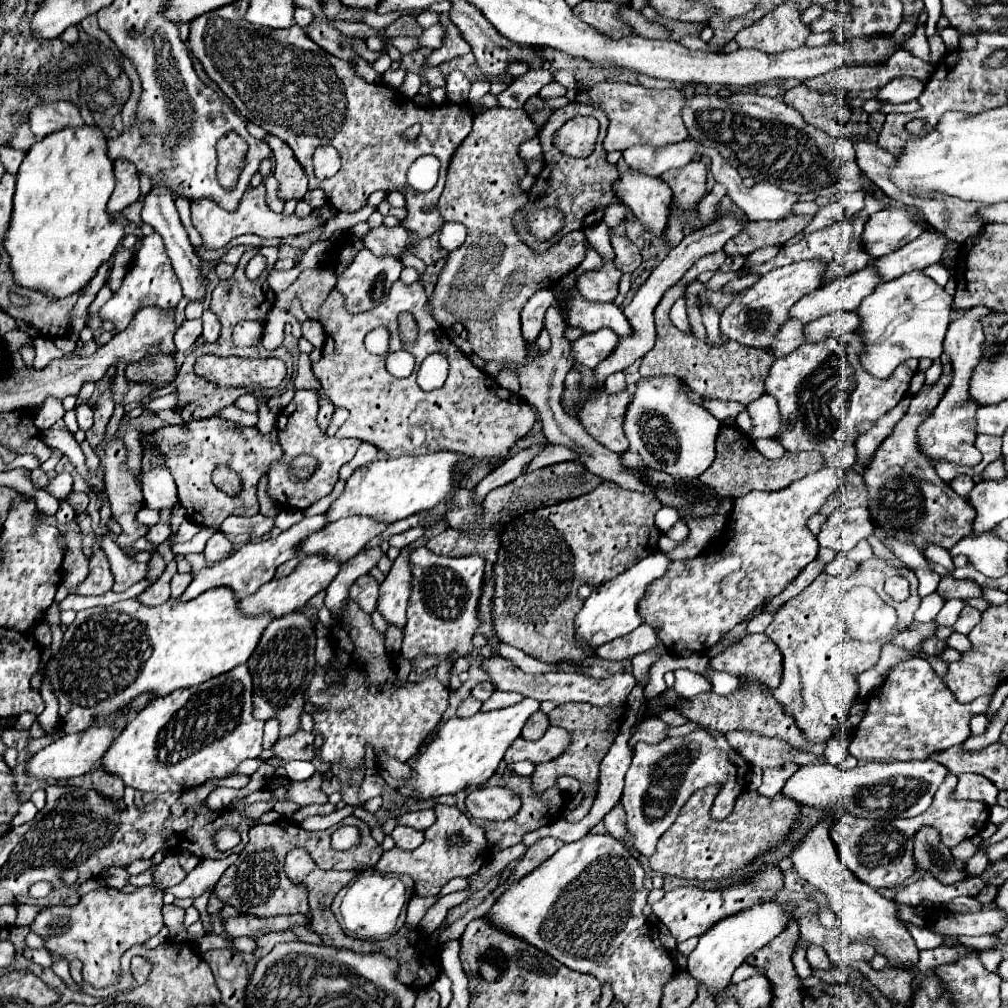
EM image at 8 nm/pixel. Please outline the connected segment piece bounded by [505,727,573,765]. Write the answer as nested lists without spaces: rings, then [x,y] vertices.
[[[549,727],[539,741],[527,741],[519,737],[505,753],[505,761],[531,761],[533,765],[553,761],[569,749],[573,737],[561,727]]]

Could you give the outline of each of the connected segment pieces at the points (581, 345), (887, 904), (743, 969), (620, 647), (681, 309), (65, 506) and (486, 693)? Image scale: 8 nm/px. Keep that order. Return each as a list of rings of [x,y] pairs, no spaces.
[[[599,329],[595,333],[585,333],[577,341],[573,341],[573,353],[579,363],[595,369],[603,359],[607,359],[615,351],[617,345],[617,333],[613,333],[611,329]]]
[[[829,821],[819,823],[805,837],[805,841],[791,855],[791,861],[797,873],[807,883],[811,883],[813,887],[817,887],[827,895],[831,909],[839,917],[839,929],[843,935],[849,935],[851,941],[863,941],[875,945],[877,953],[883,953],[893,965],[917,965],[919,949],[909,931],[899,923],[893,901],[879,895],[877,889],[857,879],[845,865],[841,865],[837,849],[829,837]]]
[[[743,963],[741,967],[737,967],[737,969],[735,969],[735,973],[733,973],[733,977],[731,977],[731,983],[739,983],[739,981],[743,981],[743,979],[751,977],[751,975],[757,975],[757,969],[753,969],[751,965]]]
[[[639,625],[635,631],[613,639],[597,649],[597,657],[617,661],[617,659],[631,659],[637,653],[649,651],[655,645],[655,631],[651,625]]]
[[[679,297],[673,307],[671,307],[671,321],[675,327],[679,327],[681,331],[691,331],[691,325],[687,321],[687,313],[685,313],[685,297]]]
[[[63,499],[61,503],[59,503],[59,509],[57,509],[57,519],[59,519],[59,523],[69,523],[73,517],[75,517],[75,511],[73,511],[73,507]]]
[[[483,681],[483,683],[477,683],[477,685],[475,685],[475,689],[471,691],[471,695],[473,695],[475,699],[479,699],[479,701],[487,701],[493,691],[495,691],[495,687],[493,687],[489,681]]]

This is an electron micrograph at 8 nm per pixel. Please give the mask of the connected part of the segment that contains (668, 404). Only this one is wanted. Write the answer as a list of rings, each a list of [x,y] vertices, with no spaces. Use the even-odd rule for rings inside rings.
[[[641,377],[635,387],[635,395],[623,415],[629,449],[639,453],[651,469],[661,469],[673,477],[699,477],[715,459],[715,437],[721,423],[705,407],[689,399],[679,377]],[[641,417],[651,417],[651,421],[641,423]]]

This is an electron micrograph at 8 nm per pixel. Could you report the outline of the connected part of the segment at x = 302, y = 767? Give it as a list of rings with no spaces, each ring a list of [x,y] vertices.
[[[291,761],[283,765],[289,779],[309,779],[315,773],[315,765],[309,761]]]

